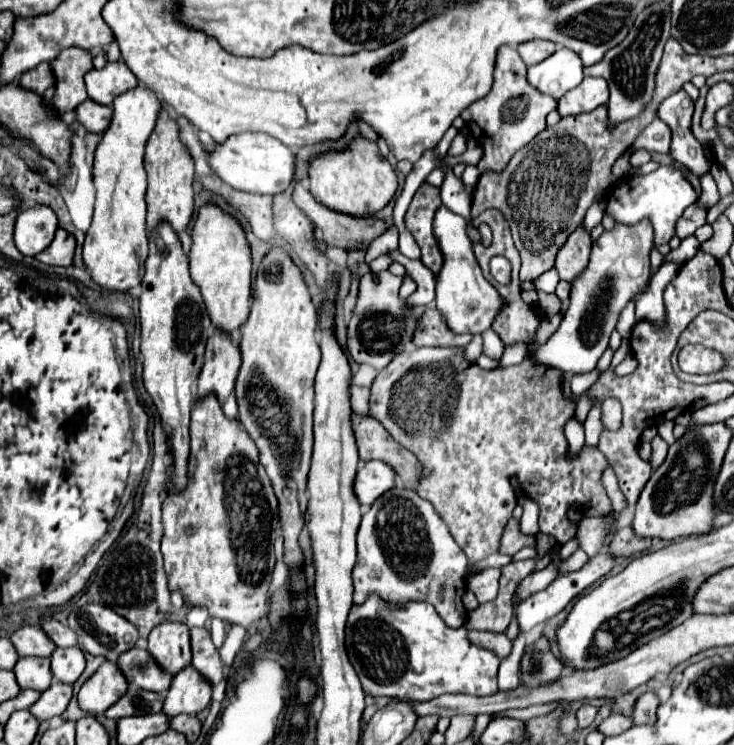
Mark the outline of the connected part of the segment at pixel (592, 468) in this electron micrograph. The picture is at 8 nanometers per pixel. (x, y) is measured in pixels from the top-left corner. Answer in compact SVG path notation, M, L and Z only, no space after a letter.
M557 313L553 317L543 317L541 331L537 331L535 343L529 345L527 359L519 365L487 371L467 361L463 347L425 349L410 343L395 355L395 359L391 359L371 387L371 415L383 423L383 427L401 447L415 453L421 461L423 477L417 493L431 501L435 511L449 525L455 541L469 559L469 565L475 565L477 561L499 551L505 521L509 521L511 511L517 505L517 495L510 482L514 475L519 479L523 493L541 505L541 531L555 537L561 545L573 539L577 533L577 525L567 519L569 505L579 505L585 515L599 517L609 513L609 497L601 485L601 473L609 463L598 447L589 446L581 450L577 459L567 459L567 439L563 427L569 415L569 397L565 397L561 387L565 373L543 365L533 357L533 351L541 347L553 335L553 331L557 331L561 317L563 315Z

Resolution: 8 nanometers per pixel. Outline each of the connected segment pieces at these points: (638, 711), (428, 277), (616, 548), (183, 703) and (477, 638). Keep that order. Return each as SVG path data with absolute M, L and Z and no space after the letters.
M651 691L643 693L637 701L635 701L635 707L633 707L633 723L651 723L653 719L657 719L655 711L659 707L659 697Z
M399 251L389 253L395 261L399 261L401 265L405 265L407 273L417 281L416 291L409 296L406 303L408 307L417 308L421 305L429 305L435 299L435 283L437 283L437 275L433 275L433 271L425 269L425 265L421 261L411 261L407 257L403 257Z
M627 525L627 527L619 529L619 533L615 533L615 541L611 541L609 551L615 557L631 557L633 553L647 551L649 547L651 547L651 539L649 537L637 537L633 533L633 527Z
M187 665L171 683L165 697L163 713L167 717L175 717L179 713L197 715L209 705L211 693L213 685L193 665Z
M469 631L469 641L473 641L475 645L481 645L483 649L493 651L499 659L509 657L511 647L513 647L513 643L503 633L477 633L477 631Z

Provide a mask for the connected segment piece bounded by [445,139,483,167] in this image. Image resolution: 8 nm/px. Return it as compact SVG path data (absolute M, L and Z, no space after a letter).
M469 139L469 147L467 147L467 151L463 153L463 155L459 155L459 157L445 157L445 161L453 167L455 165L455 161L465 161L467 165L477 165L479 163L479 159L483 157L483 147L475 141L475 139Z

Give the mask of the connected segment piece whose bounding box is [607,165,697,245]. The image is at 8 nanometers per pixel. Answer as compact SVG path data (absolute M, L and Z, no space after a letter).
M667 165L659 167L649 175L631 175L619 181L619 185L607 195L607 213L611 213L617 223L629 225L641 221L643 217L649 217L655 229L655 245L661 245L669 243L669 239L675 235L675 223L679 221L683 211L695 201L697 193L685 179L683 171L675 165Z

